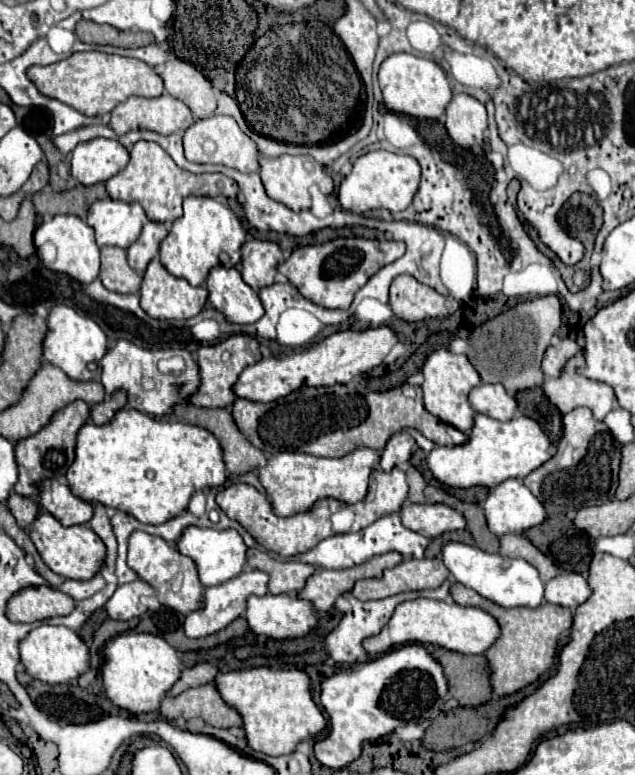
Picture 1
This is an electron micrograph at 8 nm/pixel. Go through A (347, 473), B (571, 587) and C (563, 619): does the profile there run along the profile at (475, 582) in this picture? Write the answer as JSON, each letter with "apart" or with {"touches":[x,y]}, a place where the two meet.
{"A":"apart","B":{"touches":[543,591]},"C":{"touches":[495,602]}}

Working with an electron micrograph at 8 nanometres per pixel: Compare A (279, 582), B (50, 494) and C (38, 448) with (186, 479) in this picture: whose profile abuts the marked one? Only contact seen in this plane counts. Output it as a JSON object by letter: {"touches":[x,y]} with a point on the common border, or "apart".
{"A":"apart","B":{"touches":[76,495]},"C":{"touches":[74,451]}}

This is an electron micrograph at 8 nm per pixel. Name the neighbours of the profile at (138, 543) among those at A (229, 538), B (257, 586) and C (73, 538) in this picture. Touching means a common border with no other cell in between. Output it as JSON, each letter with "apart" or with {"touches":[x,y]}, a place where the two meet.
{"A":{"touches":[194,564]},"B":{"touches":[202,602]},"C":"apart"}

